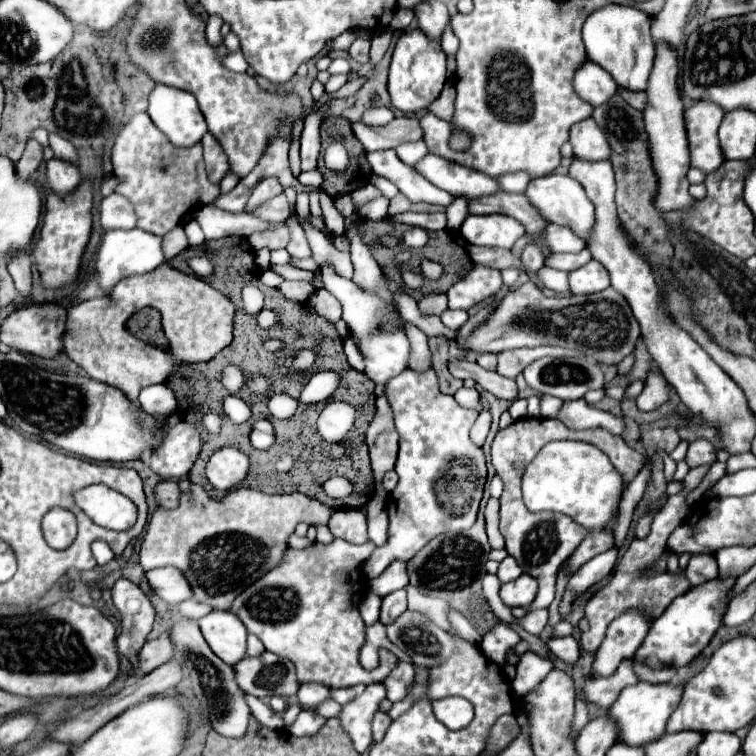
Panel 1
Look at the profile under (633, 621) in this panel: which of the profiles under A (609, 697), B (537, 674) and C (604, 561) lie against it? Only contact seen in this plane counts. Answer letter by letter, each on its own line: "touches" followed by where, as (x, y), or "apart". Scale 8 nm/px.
A: touches (615, 669)
B: apart
C: apart

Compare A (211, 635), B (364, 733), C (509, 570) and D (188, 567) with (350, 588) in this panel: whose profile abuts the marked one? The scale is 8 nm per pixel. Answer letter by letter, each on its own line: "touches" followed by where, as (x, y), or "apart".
A: touches (239, 620)
B: touches (374, 683)
C: apart
D: touches (259, 577)

